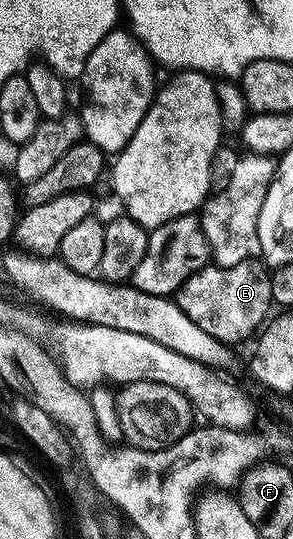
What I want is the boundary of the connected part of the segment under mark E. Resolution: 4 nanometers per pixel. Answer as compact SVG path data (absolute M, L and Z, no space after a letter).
M259 259L237 263L233 267L209 263L185 279L173 300L197 327L201 327L201 331L213 335L218 341L232 343L241 340L273 309L271 274L268 266Z

